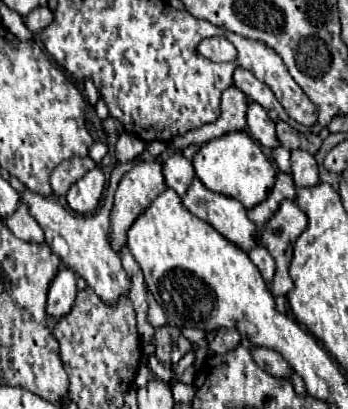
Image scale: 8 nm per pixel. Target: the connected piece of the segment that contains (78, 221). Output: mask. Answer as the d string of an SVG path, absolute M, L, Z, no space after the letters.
M136 158L125 164L118 164L114 168L109 179L104 205L93 216L83 216L83 214L77 214L77 212L71 212L69 208L63 208L59 202L55 202L51 198L45 198L37 192L31 192L31 190L21 192L21 202L27 206L29 214L43 228L45 242L51 248L51 252L57 254L67 268L77 272L87 282L87 286L91 286L97 292L97 296L107 304L115 304L119 300L119 296L127 294L129 288L131 288L131 280L129 280L129 276L125 274L125 270L121 266L119 254L113 252L109 242L107 242L107 230L109 230L110 213L118 183L123 174L138 163L139 159Z

